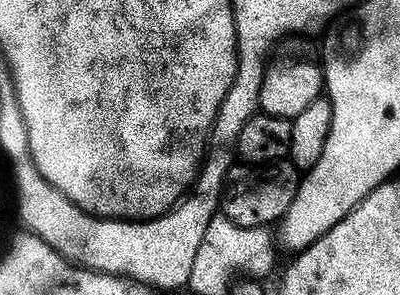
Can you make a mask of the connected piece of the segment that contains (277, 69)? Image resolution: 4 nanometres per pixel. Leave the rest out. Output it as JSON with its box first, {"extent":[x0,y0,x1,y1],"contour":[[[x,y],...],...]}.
{"extent":[258,37,324,120],"contour":[[[287,37],[273,48],[262,77],[258,105],[263,112],[278,118],[292,120],[324,91],[324,76],[319,52],[306,37]]]}

